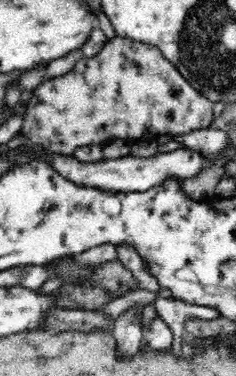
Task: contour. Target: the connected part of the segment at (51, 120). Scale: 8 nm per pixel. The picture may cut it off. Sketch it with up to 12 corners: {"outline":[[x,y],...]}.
{"outline":[[116,35],[33,90],[53,153],[212,128],[159,47]]}

